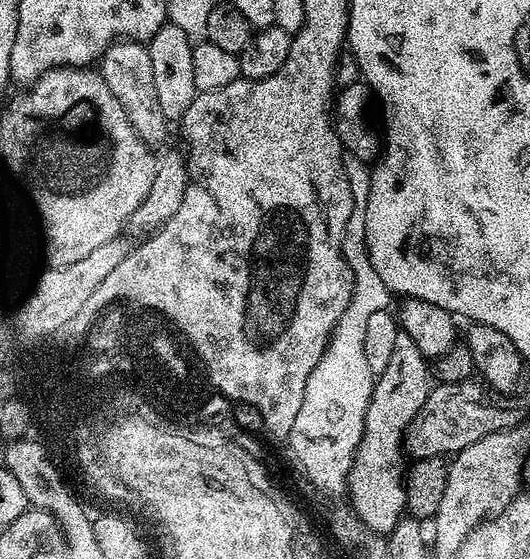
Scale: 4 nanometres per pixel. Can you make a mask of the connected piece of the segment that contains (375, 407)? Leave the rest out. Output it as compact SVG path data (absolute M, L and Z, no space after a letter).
M398 333L395 337L395 349L387 361L387 369L376 376L373 396L367 405L365 432L349 470L349 506L367 529L384 537L395 529L406 514L407 462L405 463L406 456L403 454L403 440L409 422L421 412L429 396L427 386L425 387L425 366L427 360L419 353L415 341L411 341L411 337L404 333Z

